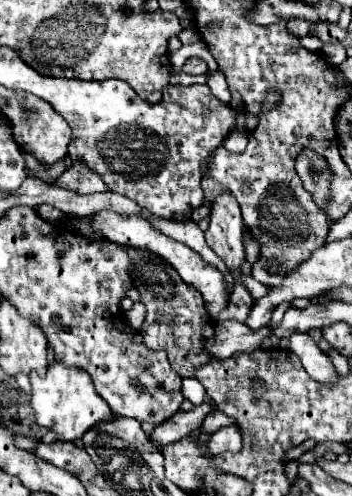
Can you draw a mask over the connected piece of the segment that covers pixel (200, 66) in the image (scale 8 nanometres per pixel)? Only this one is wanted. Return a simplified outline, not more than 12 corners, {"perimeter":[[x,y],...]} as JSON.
{"perimeter":[[198,57],[184,63],[182,71],[188,75],[206,73],[206,63]]}

